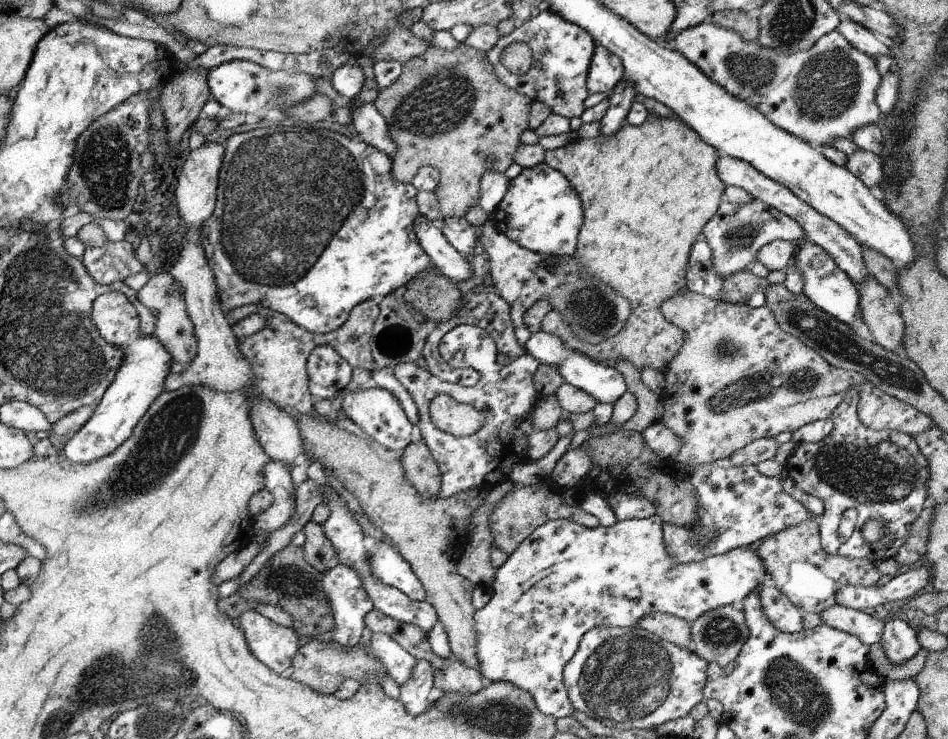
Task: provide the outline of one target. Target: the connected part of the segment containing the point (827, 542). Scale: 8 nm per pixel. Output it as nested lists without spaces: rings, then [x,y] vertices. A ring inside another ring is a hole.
[[[852,386],[836,410],[830,414],[830,418],[834,420],[832,432],[820,442],[797,443],[784,469],[798,488],[823,502],[824,512],[822,516],[816,517],[816,522],[824,552],[830,556],[866,559],[876,563],[894,558],[900,546],[906,542],[908,527],[914,520],[918,520],[927,505],[930,471],[928,461],[913,436],[899,430],[872,430],[858,420],[858,398],[858,390],[856,386]],[[871,518],[886,522],[886,531],[876,542],[866,542],[866,538],[862,536],[862,526]]]

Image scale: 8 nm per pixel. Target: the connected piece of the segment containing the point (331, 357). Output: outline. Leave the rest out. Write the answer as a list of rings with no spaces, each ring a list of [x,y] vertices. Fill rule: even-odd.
[[[319,346],[308,360],[309,391],[315,400],[333,400],[350,386],[353,368],[332,348]]]

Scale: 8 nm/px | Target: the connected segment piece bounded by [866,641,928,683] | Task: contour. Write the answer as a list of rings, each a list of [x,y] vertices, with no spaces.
[[[880,641],[868,647],[866,663],[874,670],[875,674],[883,677],[887,682],[895,683],[899,680],[906,680],[908,676],[915,677],[925,663],[927,652],[926,649],[921,649],[908,662],[904,662],[900,666],[894,666],[884,654],[882,642]]]

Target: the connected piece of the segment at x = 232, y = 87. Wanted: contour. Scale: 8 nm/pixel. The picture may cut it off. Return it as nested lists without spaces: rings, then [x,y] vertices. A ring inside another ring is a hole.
[[[245,60],[228,61],[209,70],[208,86],[211,96],[221,104],[224,111],[243,113],[248,120],[257,121],[281,121],[285,118],[284,110],[302,104],[310,96],[317,94],[316,82],[305,72],[297,70],[272,72]]]

